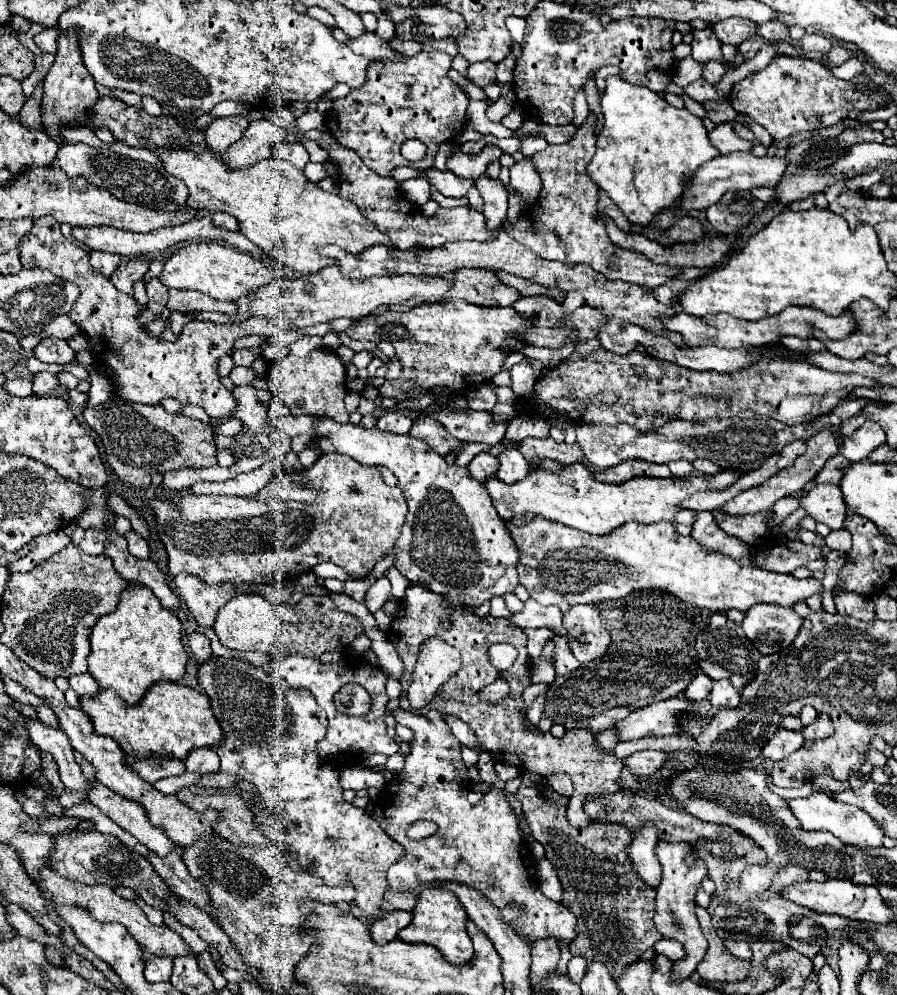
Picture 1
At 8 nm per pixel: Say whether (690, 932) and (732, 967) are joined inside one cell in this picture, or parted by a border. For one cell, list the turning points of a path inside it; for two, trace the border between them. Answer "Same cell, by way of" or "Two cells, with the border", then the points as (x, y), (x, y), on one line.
Two cells, with the border (695, 971), (698, 963), (702, 961), (708, 950), (708, 942), (706, 941), (705, 934), (702, 933), (702, 928), (697, 918), (697, 906)

